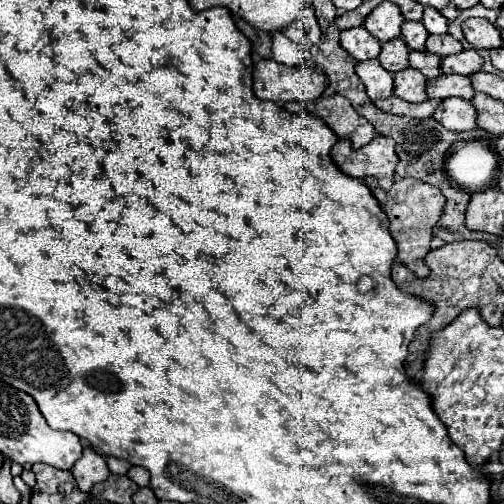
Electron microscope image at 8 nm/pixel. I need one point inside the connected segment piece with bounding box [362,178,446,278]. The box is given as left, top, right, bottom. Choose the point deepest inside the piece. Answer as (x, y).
(413, 207)

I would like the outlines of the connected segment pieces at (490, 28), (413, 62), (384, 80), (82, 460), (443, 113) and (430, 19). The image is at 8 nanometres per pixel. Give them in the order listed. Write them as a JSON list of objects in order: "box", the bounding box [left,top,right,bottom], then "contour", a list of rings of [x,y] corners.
[{"box":[462,18,500,48],"contour":[[[468,18],[462,22],[464,38],[476,48],[500,48],[500,30],[486,18]]]},{"box":[408,52,440,78],"contour":[[[410,52],[408,56],[410,60],[410,68],[416,68],[418,72],[422,72],[426,78],[438,78],[440,76],[440,56],[430,54],[430,52]]]},{"box":[356,60,392,100],"contour":[[[378,60],[358,62],[356,74],[360,76],[362,84],[366,86],[366,94],[370,96],[370,100],[392,96],[392,74],[386,72]]]},{"box":[72,448,110,492],"contour":[[[84,448],[82,456],[72,466],[72,476],[76,478],[76,484],[82,492],[88,492],[96,482],[102,482],[110,476],[110,470],[106,466],[106,460],[98,454],[94,454],[92,448]]]},{"box":[432,98,476,132],"contour":[[[458,98],[442,100],[442,104],[432,114],[432,118],[436,122],[440,122],[444,128],[454,130],[454,132],[472,130],[476,126],[474,106],[470,102],[466,102],[466,100],[458,100]]]},{"box":[422,6,448,34],"contour":[[[432,6],[424,8],[424,18],[422,24],[426,26],[428,34],[444,34],[448,30],[448,20]]]}]

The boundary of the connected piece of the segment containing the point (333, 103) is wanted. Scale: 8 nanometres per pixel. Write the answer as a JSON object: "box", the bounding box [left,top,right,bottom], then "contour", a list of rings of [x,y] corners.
{"box":[304,94,376,148],"contour":[[[340,94],[320,96],[318,100],[306,104],[304,114],[320,118],[328,128],[334,130],[338,138],[350,140],[352,148],[362,148],[376,136],[374,126],[362,116],[358,116],[352,104]]]}

